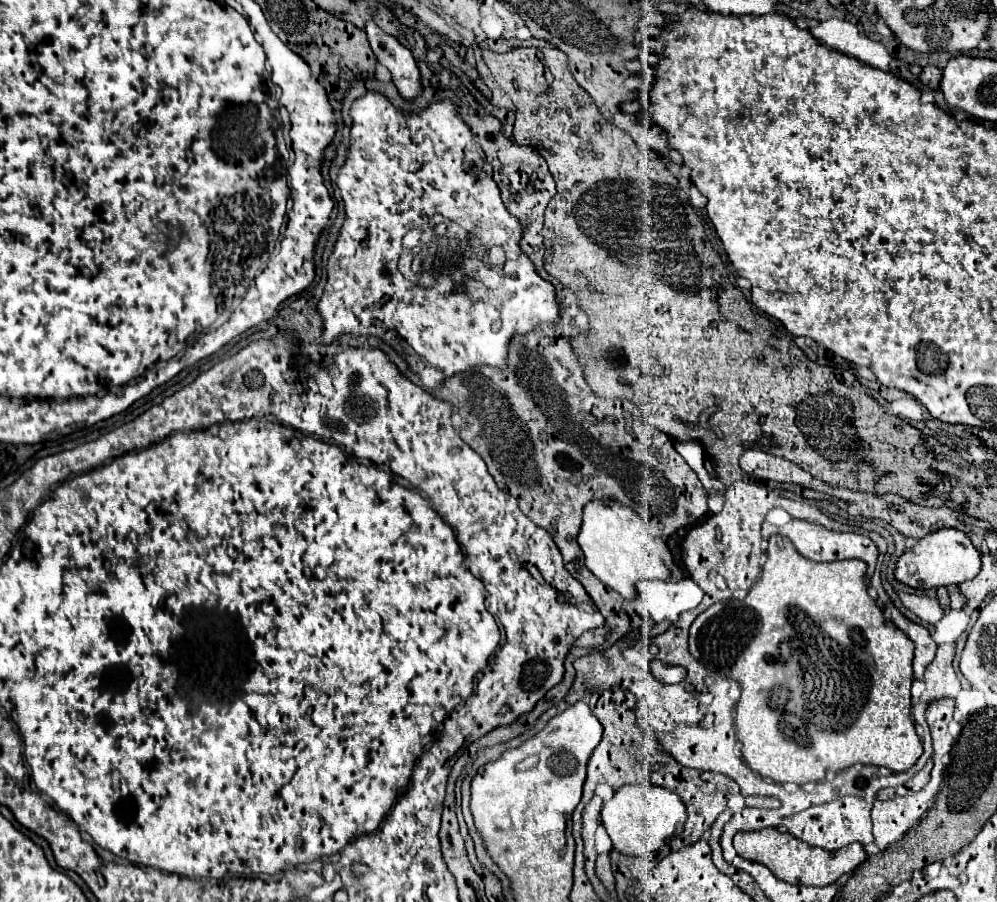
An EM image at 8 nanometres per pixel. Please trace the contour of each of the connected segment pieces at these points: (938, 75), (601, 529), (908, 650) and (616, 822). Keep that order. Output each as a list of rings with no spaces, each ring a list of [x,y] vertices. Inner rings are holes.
[[[926,66],[922,72],[920,72],[920,82],[932,90],[938,90],[940,86],[940,80],[942,80],[942,70],[936,68],[936,66]]]
[[[600,500],[586,504],[578,544],[584,552],[588,570],[592,570],[594,576],[604,582],[604,586],[620,594],[624,600],[636,600],[636,584],[640,580],[670,578],[670,570],[660,558],[656,550],[656,538],[648,532],[646,522],[632,508],[626,508],[622,504],[608,504]]]
[[[774,534],[768,540],[766,550],[766,564],[762,566],[762,574],[748,592],[744,600],[726,600],[710,606],[706,612],[702,612],[690,626],[690,654],[708,670],[722,674],[726,678],[732,678],[742,688],[742,698],[736,704],[736,726],[738,726],[738,740],[742,742],[742,754],[746,758],[746,764],[760,776],[770,778],[778,784],[794,782],[794,784],[806,784],[806,782],[820,782],[826,780],[828,774],[834,774],[838,770],[844,770],[854,764],[874,764],[874,766],[886,766],[894,772],[904,772],[916,764],[916,760],[922,756],[922,740],[916,734],[916,724],[910,716],[910,686],[914,680],[912,674],[912,656],[914,656],[914,644],[908,640],[900,628],[886,622],[882,608],[876,606],[876,600],[868,594],[866,584],[866,570],[868,564],[864,560],[852,558],[842,562],[810,562],[808,558],[800,556],[792,544],[788,544],[786,536]]]
[[[628,784],[614,792],[602,806],[602,824],[612,838],[614,850],[626,856],[648,856],[660,850],[686,822],[686,806],[678,794],[662,786]]]

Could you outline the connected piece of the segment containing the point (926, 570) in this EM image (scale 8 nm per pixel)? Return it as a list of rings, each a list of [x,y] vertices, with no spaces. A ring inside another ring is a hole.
[[[940,528],[938,532],[922,538],[918,546],[904,552],[904,556],[896,564],[896,578],[912,588],[936,588],[972,580],[978,576],[980,566],[980,552],[964,532],[956,528]],[[910,566],[914,566],[914,572],[910,572]]]

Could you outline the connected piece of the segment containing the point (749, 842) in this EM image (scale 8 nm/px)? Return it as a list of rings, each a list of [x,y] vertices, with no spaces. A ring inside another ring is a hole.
[[[764,828],[758,832],[738,832],[734,836],[734,848],[742,858],[768,866],[770,872],[778,880],[784,880],[790,884],[804,884],[804,886],[834,884],[844,874],[852,872],[856,866],[860,866],[866,860],[866,852],[864,852],[862,844],[858,844],[858,842],[830,852],[830,850],[824,850],[818,846],[810,846],[810,844],[794,838],[790,832],[780,832],[778,828]]]

